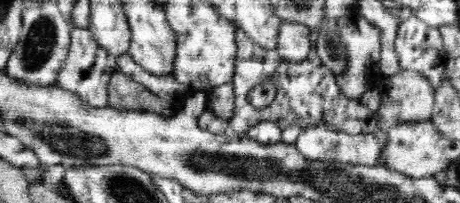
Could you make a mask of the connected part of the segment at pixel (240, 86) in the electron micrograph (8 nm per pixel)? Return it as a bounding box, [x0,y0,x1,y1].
[229,27,377,135]

